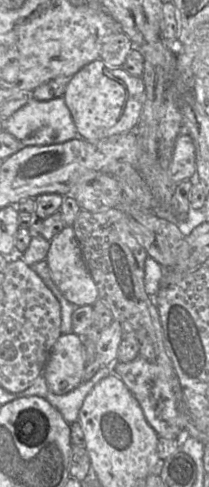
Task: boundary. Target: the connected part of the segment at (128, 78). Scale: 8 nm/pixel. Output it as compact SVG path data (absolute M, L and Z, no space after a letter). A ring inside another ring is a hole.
M96 59L68 80L63 97L79 136L98 142L135 129L145 100L145 84L142 77L130 75L123 66L112 66Z

